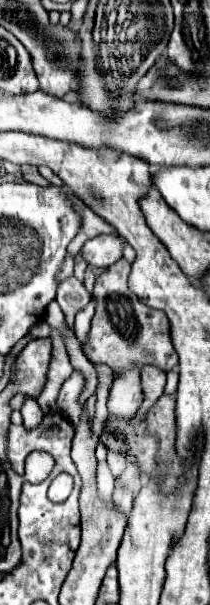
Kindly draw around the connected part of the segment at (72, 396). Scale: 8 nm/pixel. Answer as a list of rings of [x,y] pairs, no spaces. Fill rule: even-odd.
[[[73,369],[71,377],[63,383],[57,407],[60,412],[71,421],[74,431],[77,429],[77,423],[81,419],[81,405],[79,405],[79,395],[81,389],[85,389],[85,377],[81,371]]]

